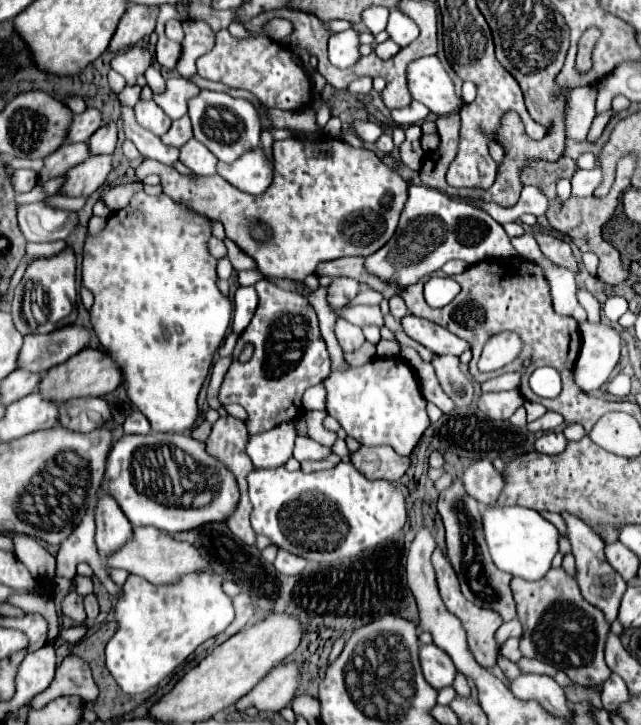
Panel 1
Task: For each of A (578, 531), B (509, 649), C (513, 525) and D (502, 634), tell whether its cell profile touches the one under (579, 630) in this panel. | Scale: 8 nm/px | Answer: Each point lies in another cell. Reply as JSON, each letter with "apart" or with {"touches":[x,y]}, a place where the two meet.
{"A":{"touches":[588,601]},"B":{"touches":[519,647]},"C":{"touches":[531,580]},"D":{"touches":[521,626]}}

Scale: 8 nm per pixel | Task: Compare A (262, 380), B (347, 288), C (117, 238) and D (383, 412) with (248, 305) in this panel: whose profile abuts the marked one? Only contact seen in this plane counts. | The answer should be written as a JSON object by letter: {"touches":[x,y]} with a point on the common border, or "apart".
{"A":{"touches":[255,311]},"B":"apart","C":{"touches":[232,314]},"D":"apart"}

